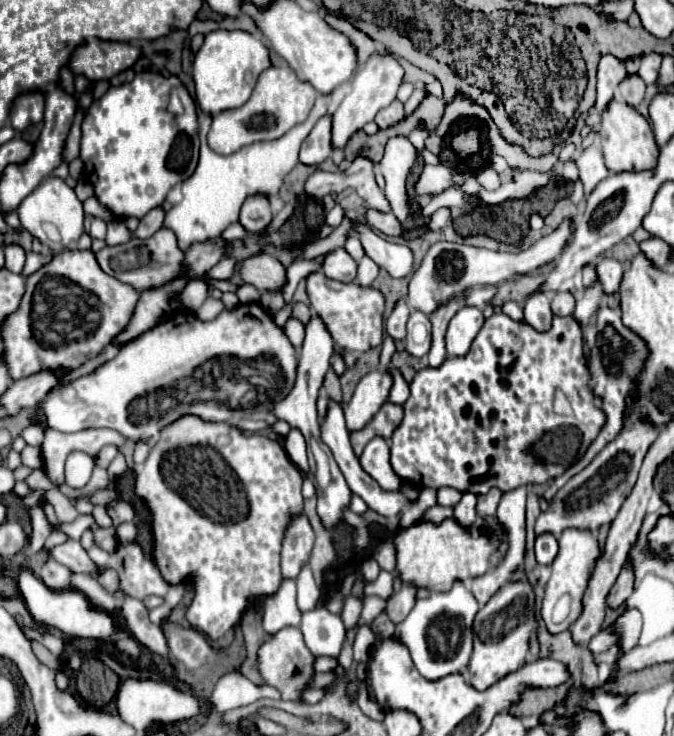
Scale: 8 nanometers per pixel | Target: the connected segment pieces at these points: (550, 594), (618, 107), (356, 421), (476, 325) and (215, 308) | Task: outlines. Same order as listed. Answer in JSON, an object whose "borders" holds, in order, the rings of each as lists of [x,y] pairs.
{"borders":[[[[566,529],[560,535],[560,553],[552,563],[552,577],[546,583],[546,595],[542,601],[540,617],[544,619],[550,633],[560,633],[568,629],[582,613],[582,595],[586,589],[586,583],[590,579],[590,571],[594,567],[594,561],[600,555],[600,547],[590,531],[582,529]]],[[[616,97],[606,105],[602,111],[602,123],[600,123],[600,135],[602,135],[602,153],[606,167],[614,173],[620,171],[644,171],[652,169],[656,165],[658,147],[654,143],[654,133],[644,115],[640,115],[632,105],[618,101]]],[[[378,367],[372,373],[364,375],[352,399],[348,401],[348,405],[344,405],[346,427],[350,431],[362,429],[374,417],[374,413],[378,413],[378,409],[388,401],[392,385],[394,379],[384,367]]],[[[464,305],[450,321],[446,331],[446,351],[448,357],[462,357],[468,353],[474,337],[478,335],[484,323],[482,309]]],[[[209,296],[195,314],[200,320],[208,321],[214,319],[224,307],[221,300],[212,299],[212,297]]]]}

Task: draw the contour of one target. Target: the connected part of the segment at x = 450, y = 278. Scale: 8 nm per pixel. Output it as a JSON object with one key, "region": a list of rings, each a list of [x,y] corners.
{"region":[[[568,219],[554,229],[550,235],[538,239],[536,245],[532,245],[526,251],[520,251],[516,255],[512,253],[496,253],[496,251],[488,251],[488,249],[476,249],[476,247],[468,247],[462,243],[450,243],[450,241],[440,241],[436,245],[432,245],[422,261],[422,265],[414,271],[412,279],[410,279],[410,287],[408,287],[408,303],[410,307],[430,315],[438,305],[446,303],[452,297],[462,295],[466,289],[474,287],[474,285],[496,285],[504,279],[514,279],[516,275],[524,275],[548,261],[554,261],[560,257],[568,237],[570,237],[570,227],[568,227]]]}

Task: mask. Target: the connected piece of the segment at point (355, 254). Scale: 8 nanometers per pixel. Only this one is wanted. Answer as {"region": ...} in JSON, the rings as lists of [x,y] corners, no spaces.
{"region":[[[350,237],[350,239],[346,241],[344,249],[348,251],[348,255],[350,255],[354,261],[360,261],[360,259],[364,257],[364,249],[362,249],[362,245],[360,245],[358,237]]]}

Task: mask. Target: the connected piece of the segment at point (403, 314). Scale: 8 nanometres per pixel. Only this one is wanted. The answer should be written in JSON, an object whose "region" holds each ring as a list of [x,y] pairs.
{"region":[[[400,299],[394,307],[394,311],[390,313],[388,321],[386,321],[386,331],[392,339],[398,339],[402,341],[406,337],[406,323],[408,323],[408,317],[410,317],[410,309],[408,309],[408,303],[406,299]]]}

